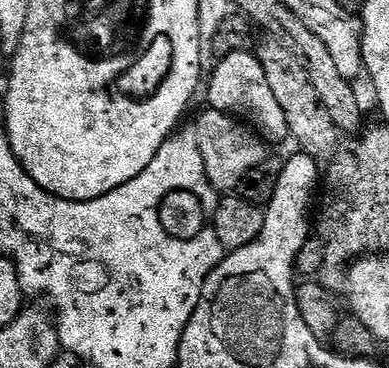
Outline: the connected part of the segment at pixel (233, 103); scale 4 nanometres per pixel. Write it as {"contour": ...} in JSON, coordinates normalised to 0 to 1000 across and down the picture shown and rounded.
{"contour":[[[650,139],[599,141],[568,155],[553,171],[550,193],[537,198],[535,228],[537,217],[540,242],[530,261],[540,269],[537,291],[548,302],[578,304],[581,313],[630,332],[686,383],[738,378],[746,370],[740,321],[730,321],[730,299],[720,299],[710,264],[689,234],[689,212],[679,212],[679,190]]]}

